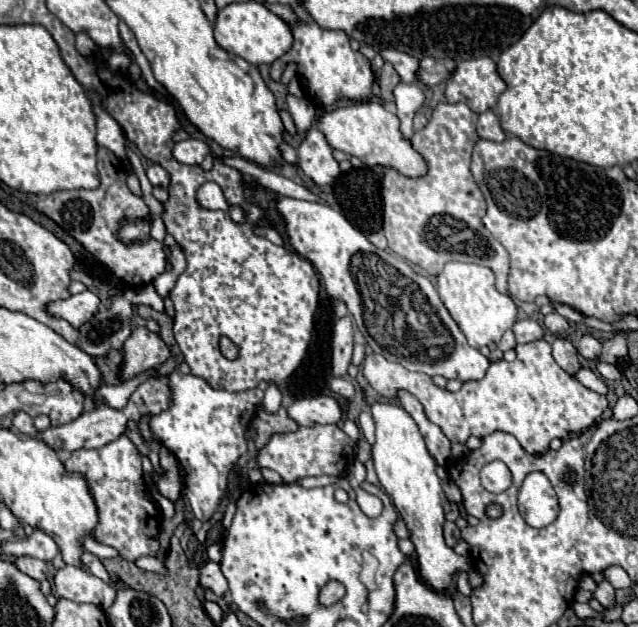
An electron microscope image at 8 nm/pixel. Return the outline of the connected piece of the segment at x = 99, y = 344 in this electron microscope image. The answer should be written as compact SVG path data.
M147 284L143 288L137 288L137 290L127 290L119 296L113 298L113 304L111 308L103 308L95 314L95 318L91 318L91 322L87 322L85 326L79 328L81 336L79 336L79 348L83 352L87 352L91 358L99 358L99 356L107 356L109 350L121 350L123 348L123 342L129 338L131 334L131 316L135 312L135 306L137 304L149 304L153 306L155 310L159 312L165 312L163 308L163 300L157 296L153 284Z

